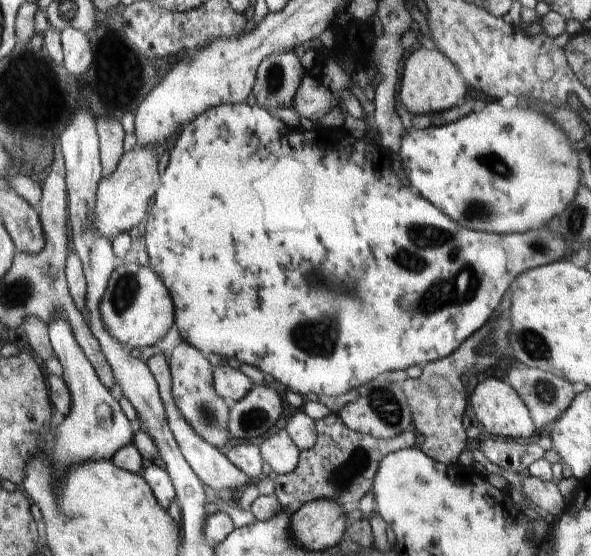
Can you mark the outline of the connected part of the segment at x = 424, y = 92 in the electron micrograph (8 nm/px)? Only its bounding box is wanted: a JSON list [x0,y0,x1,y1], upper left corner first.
[400,48,468,116]

